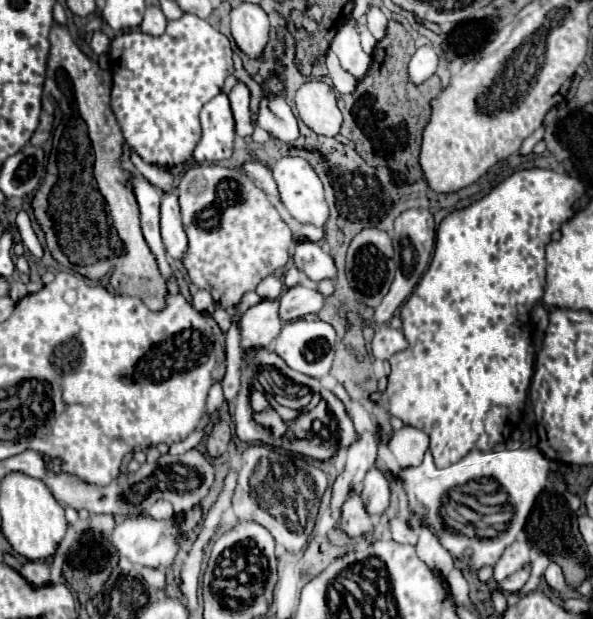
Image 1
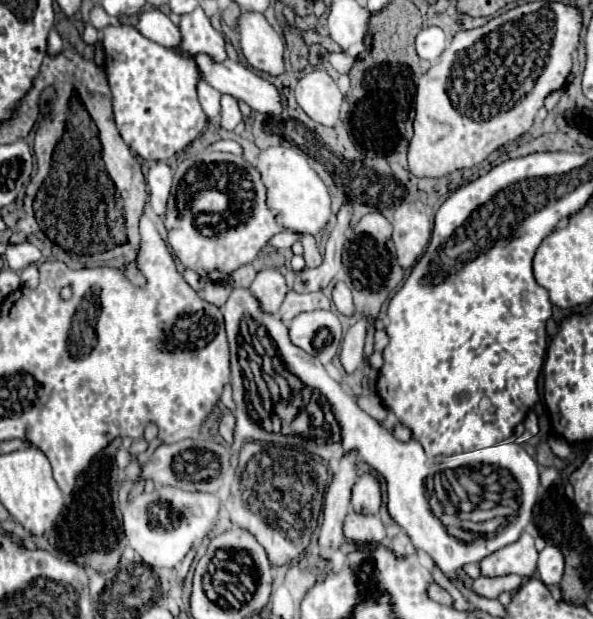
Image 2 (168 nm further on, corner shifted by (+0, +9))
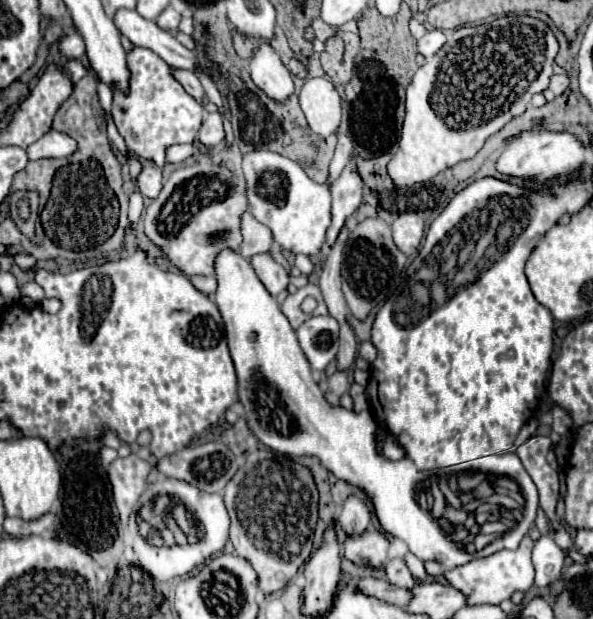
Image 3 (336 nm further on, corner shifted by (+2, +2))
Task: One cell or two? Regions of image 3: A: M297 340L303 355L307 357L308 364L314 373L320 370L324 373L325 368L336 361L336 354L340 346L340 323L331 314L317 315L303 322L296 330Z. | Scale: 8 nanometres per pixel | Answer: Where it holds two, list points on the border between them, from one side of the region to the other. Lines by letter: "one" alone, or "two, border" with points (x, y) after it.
A: one

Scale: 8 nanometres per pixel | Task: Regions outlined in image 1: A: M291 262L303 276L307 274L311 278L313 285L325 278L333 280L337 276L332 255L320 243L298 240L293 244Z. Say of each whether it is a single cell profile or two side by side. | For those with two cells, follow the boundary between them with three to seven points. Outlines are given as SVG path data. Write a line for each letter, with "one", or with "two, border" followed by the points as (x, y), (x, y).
A: one

